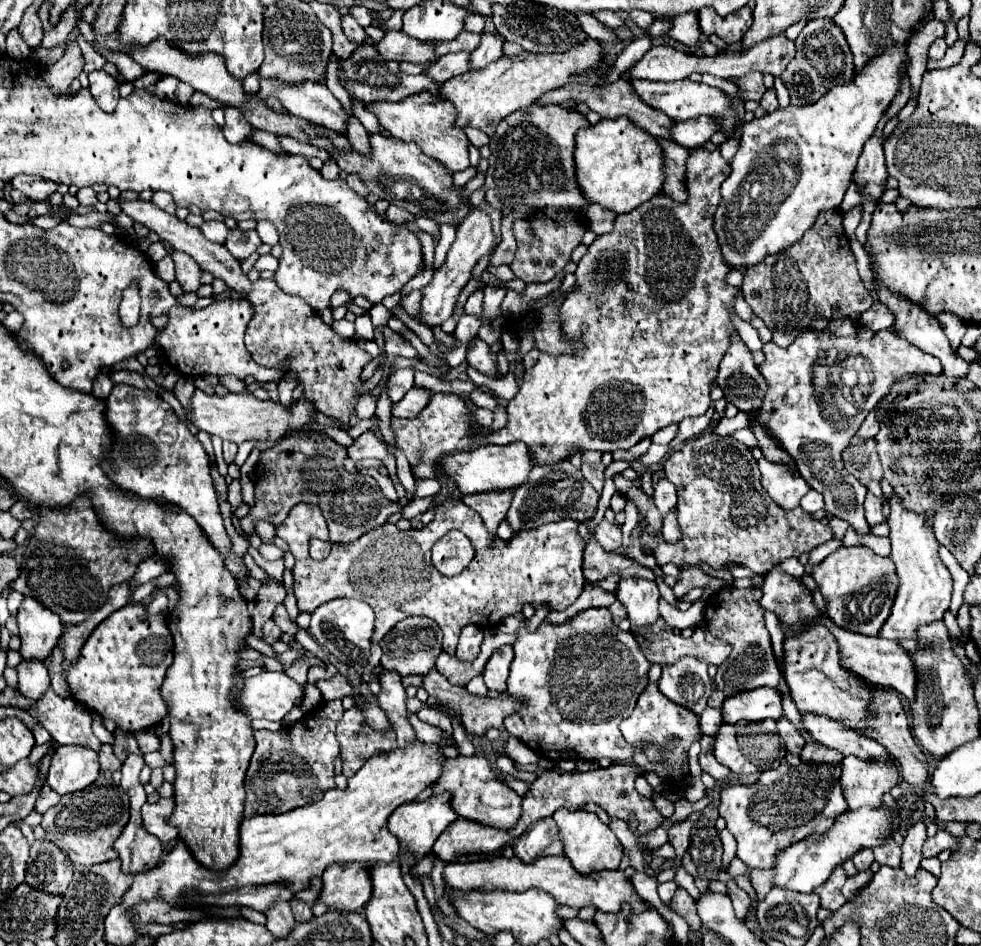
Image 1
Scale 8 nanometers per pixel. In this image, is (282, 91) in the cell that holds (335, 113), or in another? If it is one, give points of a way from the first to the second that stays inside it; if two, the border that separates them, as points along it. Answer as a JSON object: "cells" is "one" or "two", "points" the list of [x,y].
{"cells":"one","points":[[309,108]]}

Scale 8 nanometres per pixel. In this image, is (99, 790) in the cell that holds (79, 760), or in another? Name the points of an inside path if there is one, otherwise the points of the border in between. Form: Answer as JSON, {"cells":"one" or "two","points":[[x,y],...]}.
{"cells":"two","points":[[61,795],[72,794],[73,792],[81,791],[83,788],[88,788],[100,776],[101,772]]}

